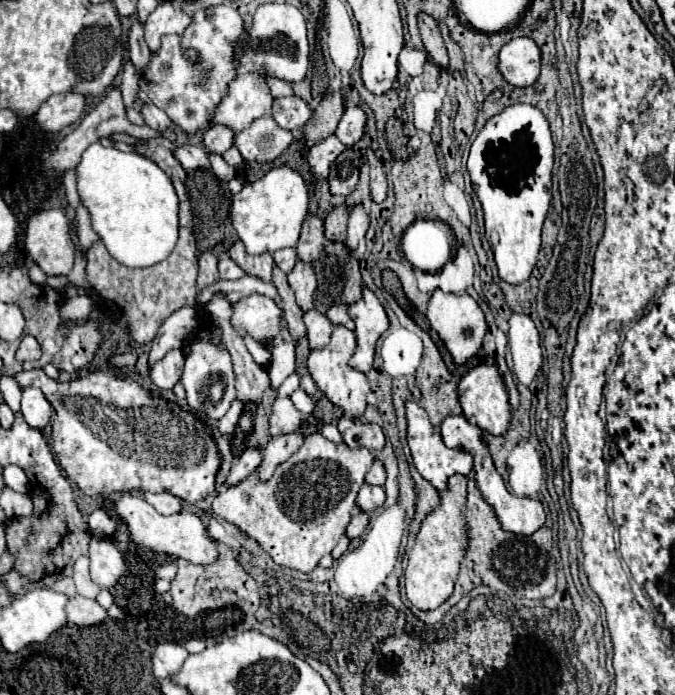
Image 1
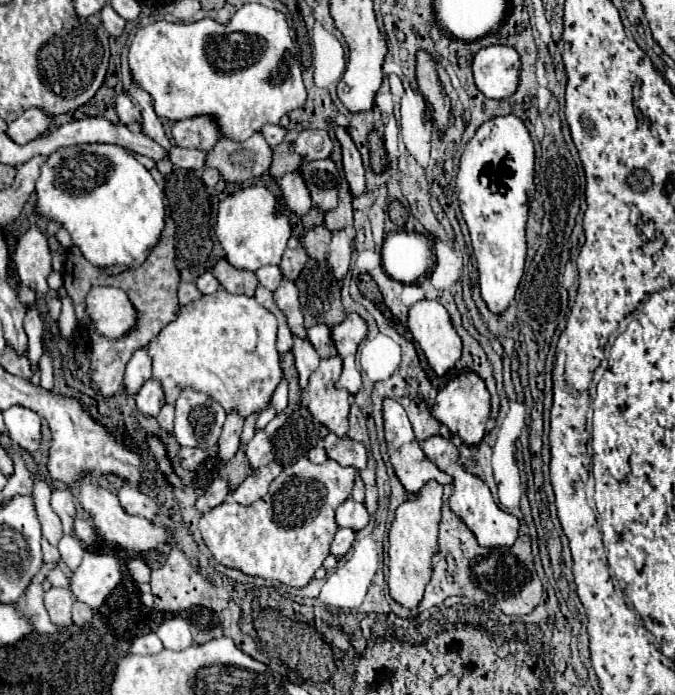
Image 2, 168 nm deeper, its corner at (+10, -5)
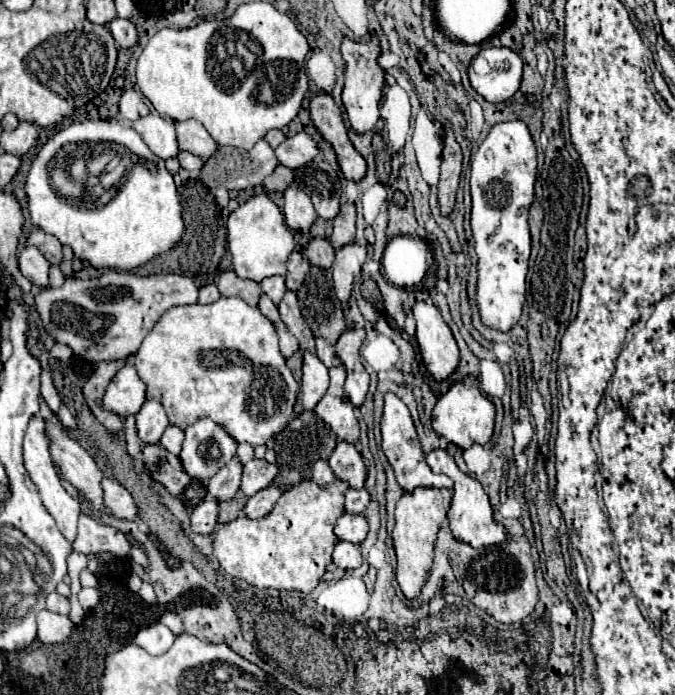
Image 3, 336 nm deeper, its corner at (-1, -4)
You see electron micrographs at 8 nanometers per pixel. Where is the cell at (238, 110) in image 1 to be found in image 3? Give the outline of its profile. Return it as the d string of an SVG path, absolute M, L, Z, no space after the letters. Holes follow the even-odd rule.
M195 120L175 122L175 130L177 130L179 150L187 150L191 154L197 154L203 160L207 160L219 148L217 142L213 142L209 138L207 130L199 122L195 122Z

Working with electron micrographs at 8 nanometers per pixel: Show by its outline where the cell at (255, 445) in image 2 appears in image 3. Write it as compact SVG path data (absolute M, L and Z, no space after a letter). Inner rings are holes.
M253 458L243 468L241 490L245 492L245 496L253 496L257 490L269 486L275 480L277 474L279 474L277 464L269 464L265 458L259 458L259 460Z

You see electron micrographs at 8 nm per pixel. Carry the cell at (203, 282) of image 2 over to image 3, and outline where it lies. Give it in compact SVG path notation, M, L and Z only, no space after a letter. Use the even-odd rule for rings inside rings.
M207 284L199 290L199 304L209 304L209 302L215 302L219 298L219 290L217 290L217 284Z

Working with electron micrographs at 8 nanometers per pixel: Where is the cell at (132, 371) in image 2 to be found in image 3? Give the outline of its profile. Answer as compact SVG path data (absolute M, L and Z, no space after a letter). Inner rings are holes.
M125 364L111 380L105 396L103 406L119 416L137 414L145 402L147 396L147 384L137 374L135 366Z

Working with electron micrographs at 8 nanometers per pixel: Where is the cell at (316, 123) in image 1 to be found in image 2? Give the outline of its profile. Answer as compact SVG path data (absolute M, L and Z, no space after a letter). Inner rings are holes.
M288 141L280 143L272 151L274 151L274 159L272 159L272 165L270 165L270 175L274 179L282 179L286 173L296 171L302 163L302 157L292 151L292 145Z

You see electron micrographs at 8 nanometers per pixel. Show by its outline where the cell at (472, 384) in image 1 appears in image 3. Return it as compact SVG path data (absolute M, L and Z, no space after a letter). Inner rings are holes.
M465 376L461 382L453 384L433 408L433 430L463 450L471 448L473 444L487 444L493 436L493 426L495 404L479 390L477 376Z

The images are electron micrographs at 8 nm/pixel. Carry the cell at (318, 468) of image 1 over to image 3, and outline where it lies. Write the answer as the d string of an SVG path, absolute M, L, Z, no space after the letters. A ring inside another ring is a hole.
M311 478L301 480L281 494L267 516L253 520L241 514L227 524L219 524L213 540L213 554L227 574L251 586L309 594L331 564L331 554L339 540L333 528L337 518L345 514L347 490L349 484L339 478L325 486L319 486Z

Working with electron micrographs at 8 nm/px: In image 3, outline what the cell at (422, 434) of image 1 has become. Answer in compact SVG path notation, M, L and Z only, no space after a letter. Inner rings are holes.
M385 394L385 410L383 410L383 420L381 420L381 436L383 436L383 452L389 458L397 482L405 492L413 492L419 486L433 486L433 488L453 488L451 478L445 474L435 474L421 450L421 442L413 424L413 418L409 414L409 408L395 396L395 394Z

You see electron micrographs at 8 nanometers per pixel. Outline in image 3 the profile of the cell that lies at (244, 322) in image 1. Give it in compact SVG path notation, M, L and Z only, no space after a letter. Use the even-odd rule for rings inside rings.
M221 296L217 302L213 304L191 304L191 306L175 306L171 310L167 310L167 314L163 314L163 318L157 322L157 326L151 330L151 334L143 340L139 352L135 354L135 358L131 358L131 364L135 360L135 368L139 370L139 376L145 380L147 384L147 398L159 400L165 406L165 412L169 416L169 424L175 424L179 428L187 428L191 422L195 422L195 418L199 416L211 416L215 422L219 422L221 426L227 426L227 432L237 440L237 442L249 442L253 446L265 444L269 440L271 434L279 432L287 422L289 416L293 412L295 406L295 396L297 396L297 388L299 384L295 382L291 370L285 364L283 354L279 352L279 336L277 336L277 328L273 326L273 322L261 314L261 310L257 306L249 306L247 302L243 302L243 298L237 296Z

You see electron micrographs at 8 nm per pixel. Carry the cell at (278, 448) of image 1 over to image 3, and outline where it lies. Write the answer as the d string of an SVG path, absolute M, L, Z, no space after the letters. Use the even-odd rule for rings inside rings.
M271 484L259 492L255 492L249 500L247 500L247 506L245 506L245 514L249 518L263 518L271 512L271 508L275 506L275 502L279 500L281 496L281 488L277 484Z

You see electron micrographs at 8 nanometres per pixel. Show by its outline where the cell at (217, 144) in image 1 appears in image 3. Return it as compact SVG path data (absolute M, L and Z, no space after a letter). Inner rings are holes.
M179 152L177 154L177 158L179 158L179 164L185 168L185 170L191 170L191 172L197 172L197 170L201 170L203 168L203 158L199 158L199 156L195 156L195 154L191 154L191 152Z

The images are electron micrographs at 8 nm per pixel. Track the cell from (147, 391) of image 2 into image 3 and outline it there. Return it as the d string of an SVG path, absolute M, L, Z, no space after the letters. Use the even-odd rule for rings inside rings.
M147 400L143 404L143 408L137 412L137 432L139 432L139 438L143 442L149 442L149 444L155 444L159 442L163 430L167 428L169 424L169 418L161 406L161 402L157 400Z

